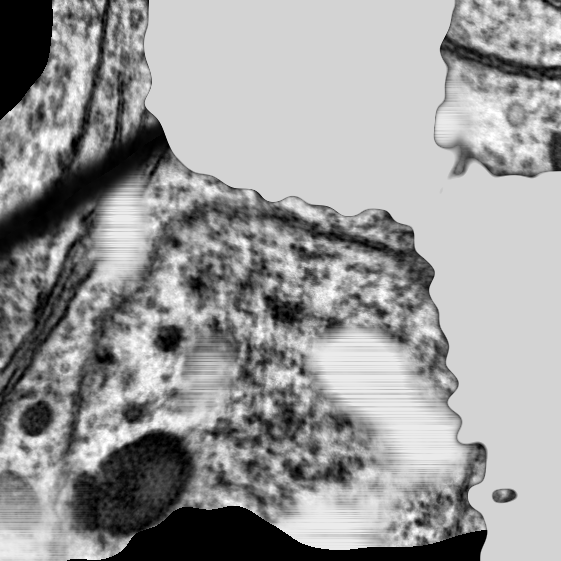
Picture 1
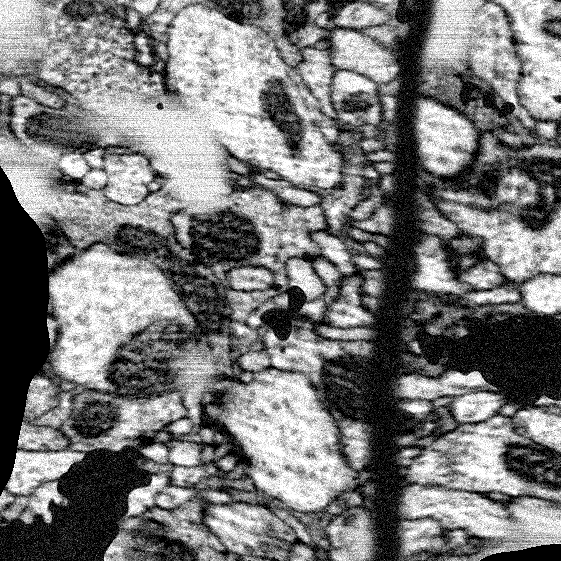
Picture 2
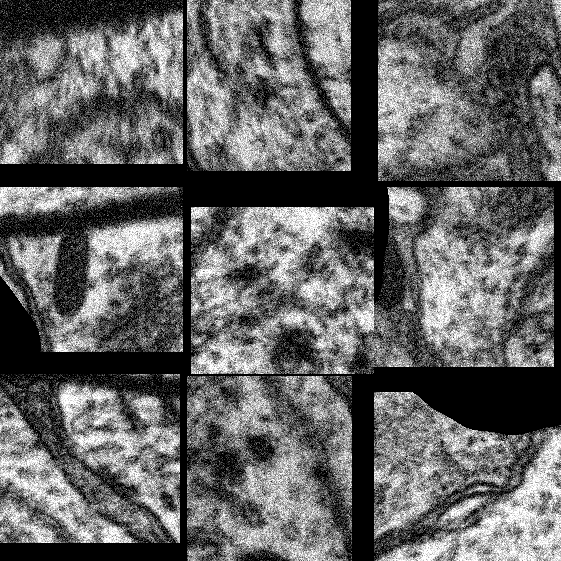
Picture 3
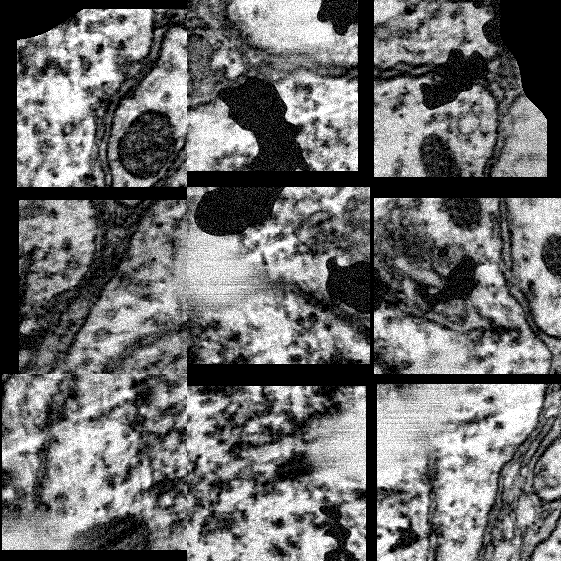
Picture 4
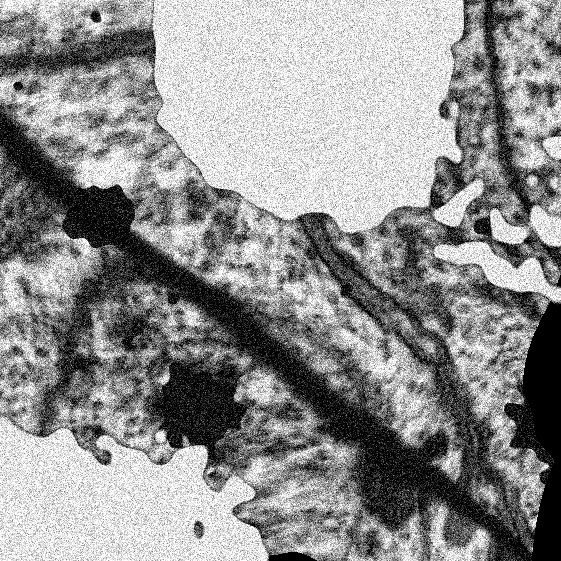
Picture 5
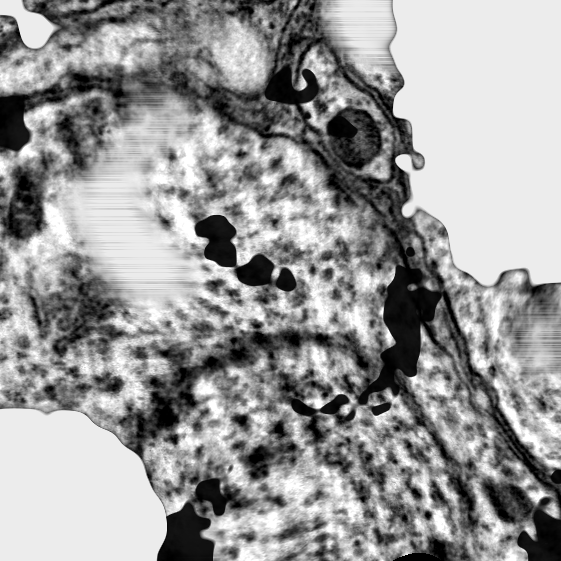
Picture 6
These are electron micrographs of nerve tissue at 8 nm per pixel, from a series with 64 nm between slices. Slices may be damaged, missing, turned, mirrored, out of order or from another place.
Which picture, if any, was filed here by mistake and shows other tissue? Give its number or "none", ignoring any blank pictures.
2

